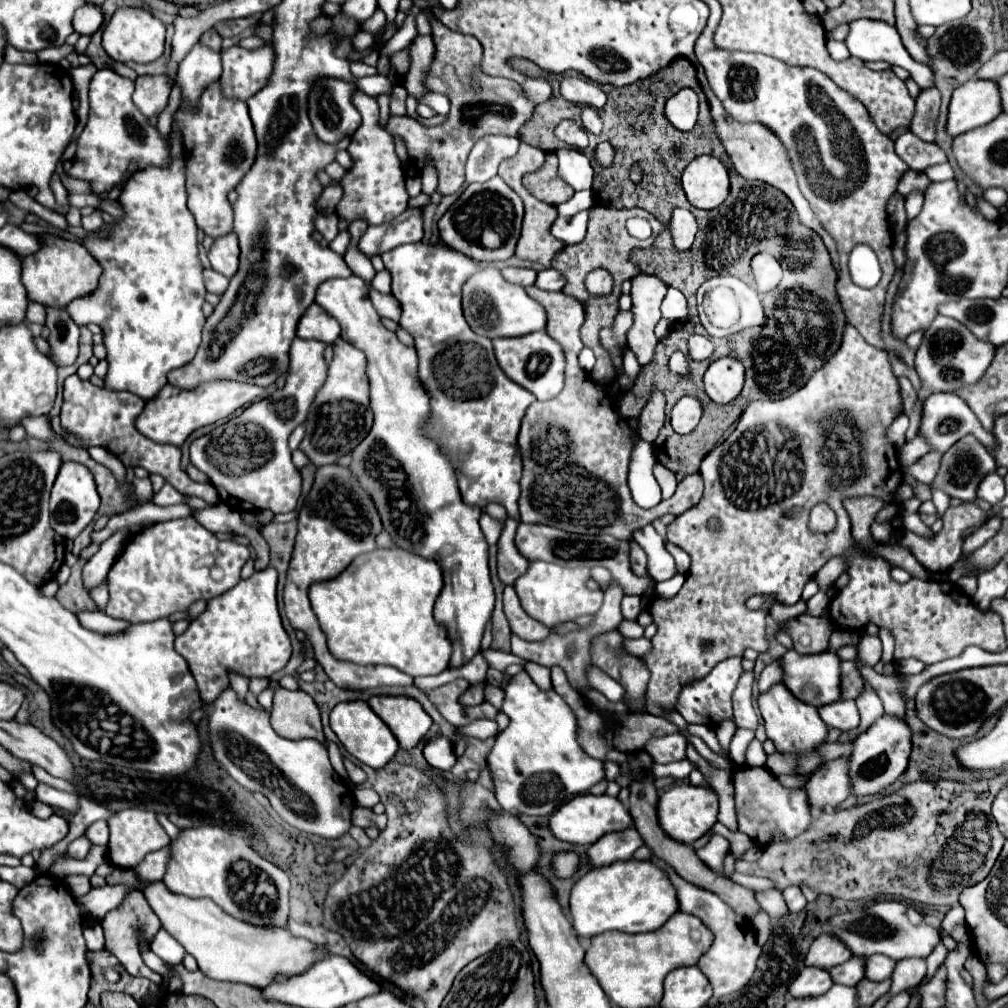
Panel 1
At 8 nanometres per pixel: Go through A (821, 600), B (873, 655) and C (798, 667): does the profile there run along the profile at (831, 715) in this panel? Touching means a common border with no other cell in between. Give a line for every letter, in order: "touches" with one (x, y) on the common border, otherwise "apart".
A: apart
B: apart
C: touches (829, 703)

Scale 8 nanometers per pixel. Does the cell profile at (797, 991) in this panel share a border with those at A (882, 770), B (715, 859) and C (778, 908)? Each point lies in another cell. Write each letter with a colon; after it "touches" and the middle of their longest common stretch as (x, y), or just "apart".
A: apart
B: apart
C: apart

